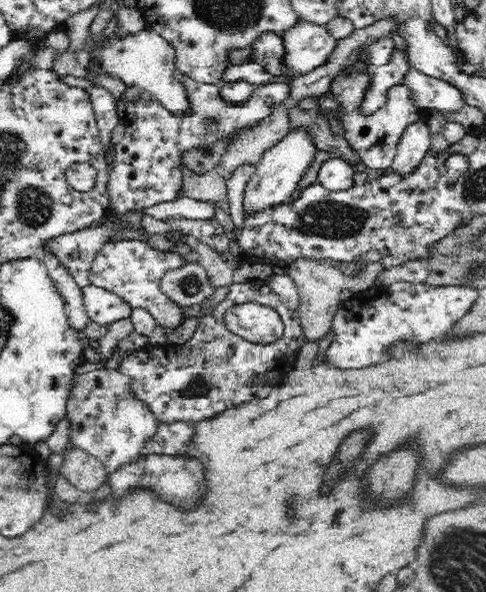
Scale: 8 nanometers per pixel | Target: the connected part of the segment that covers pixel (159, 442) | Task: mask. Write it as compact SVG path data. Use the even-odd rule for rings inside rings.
M157 421L155 431L143 440L141 452L158 456L181 453L189 441L192 429L192 424L185 421Z

